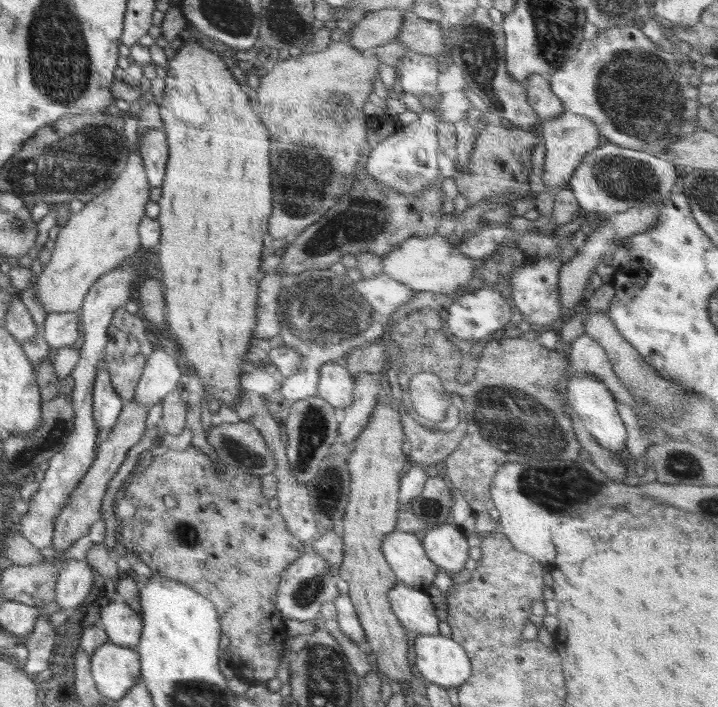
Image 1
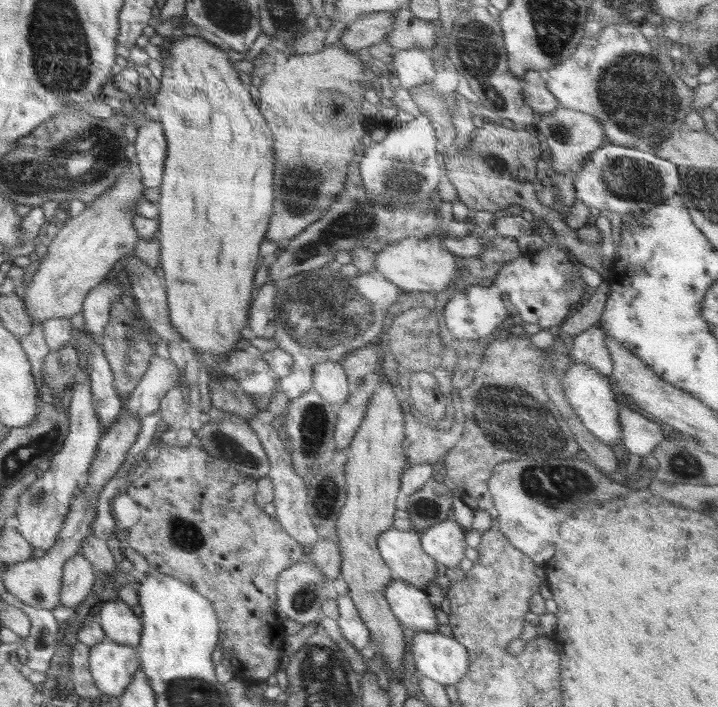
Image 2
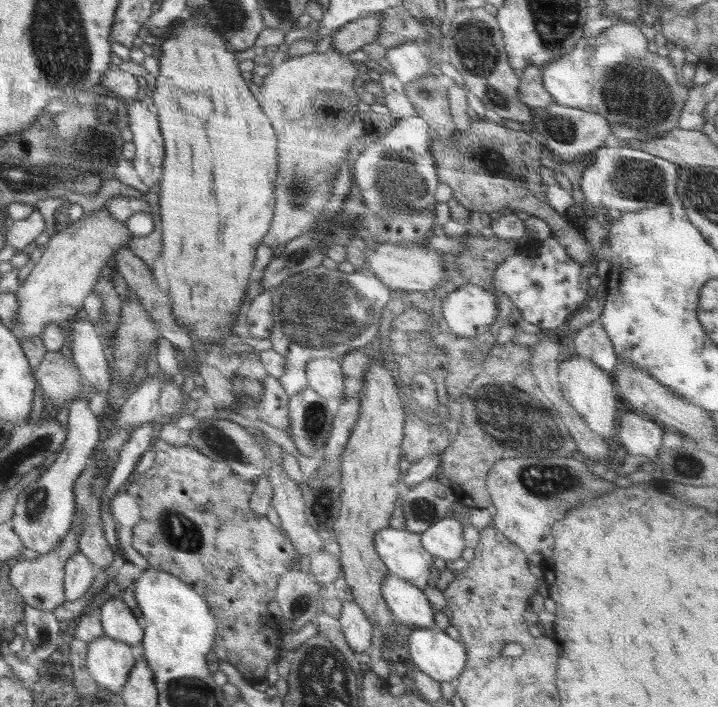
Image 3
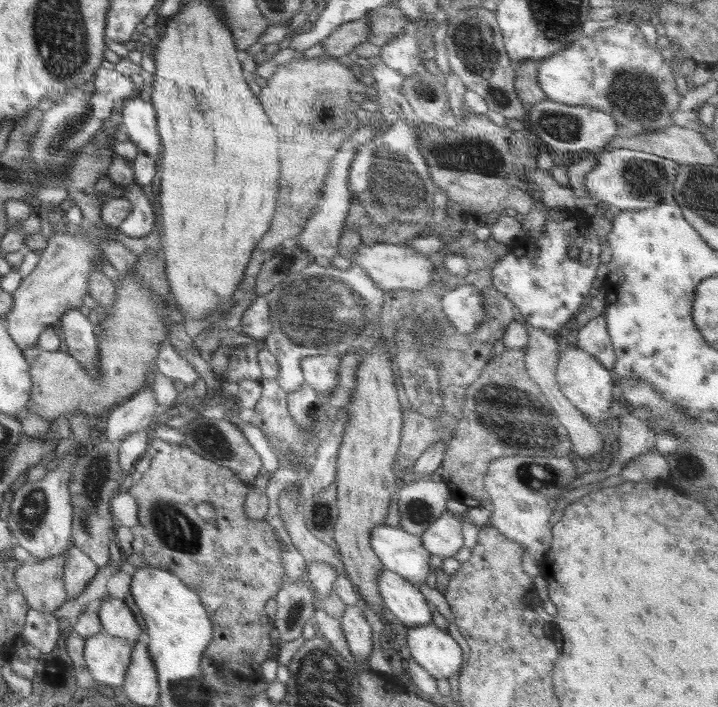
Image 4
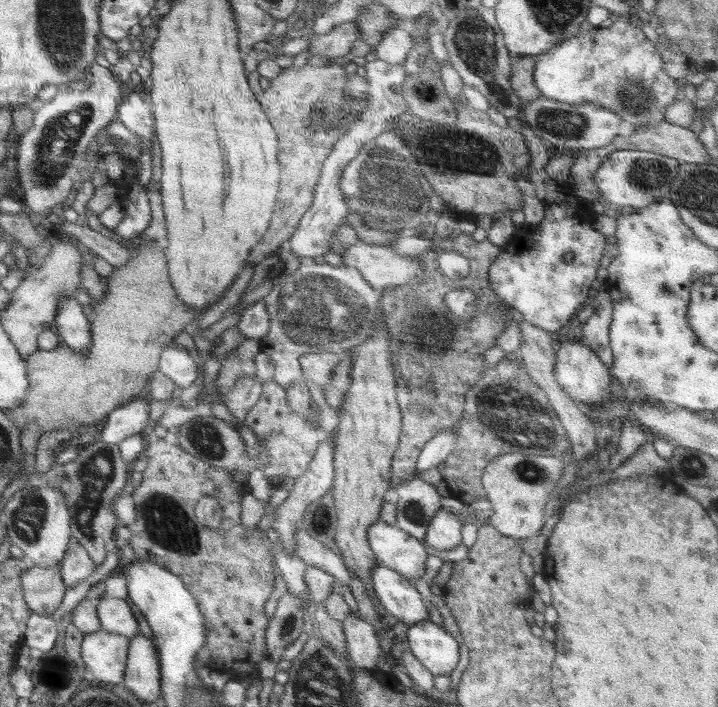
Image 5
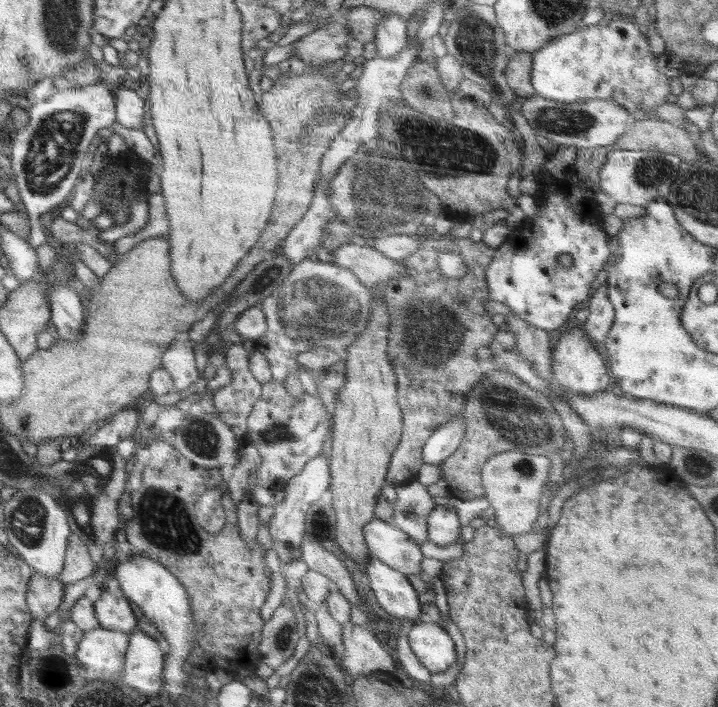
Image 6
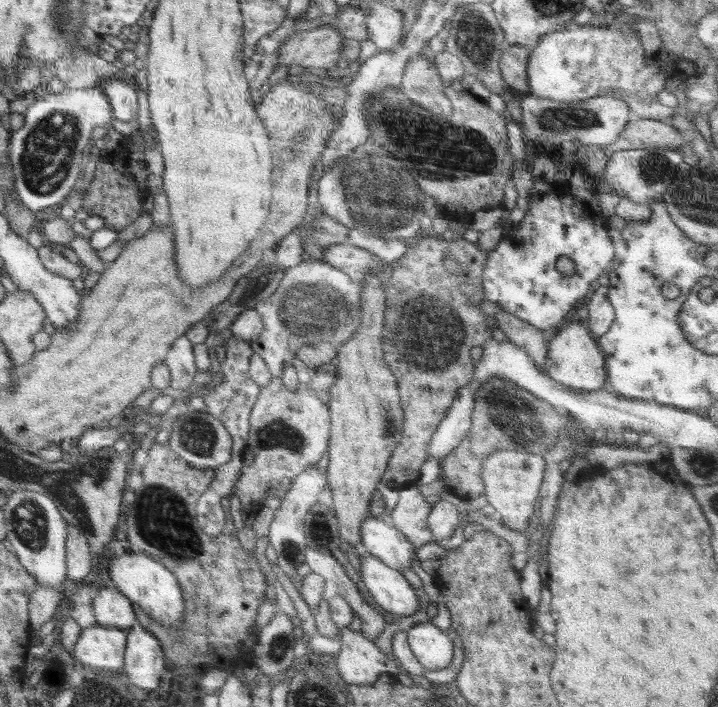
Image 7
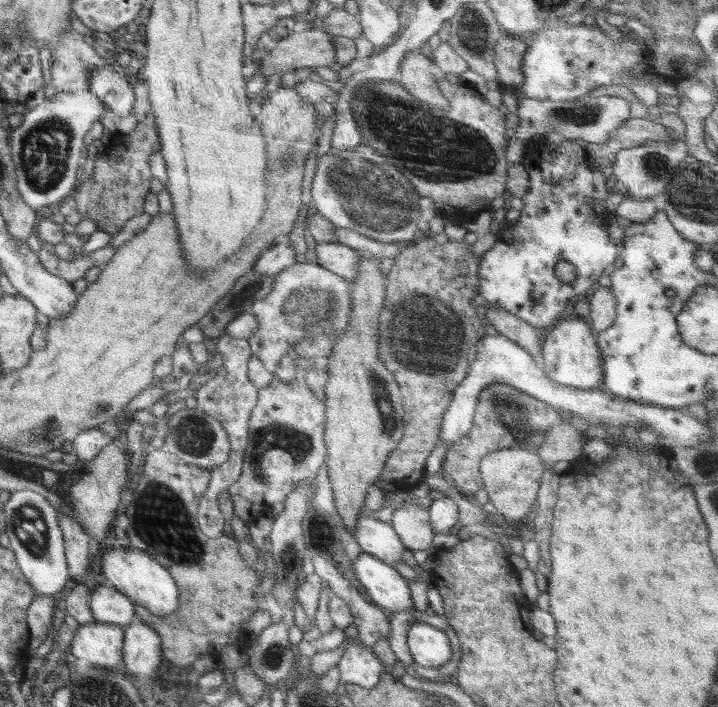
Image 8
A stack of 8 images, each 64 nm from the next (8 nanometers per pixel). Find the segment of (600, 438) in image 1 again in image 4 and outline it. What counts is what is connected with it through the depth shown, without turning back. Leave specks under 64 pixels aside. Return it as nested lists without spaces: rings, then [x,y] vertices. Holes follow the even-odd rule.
[[[565,344],[560,350],[556,379],[562,394],[574,404],[580,412],[596,426],[604,426],[606,416],[610,414],[610,406],[614,401],[612,387],[616,380],[611,370],[603,368],[588,352],[580,350],[574,344]]]

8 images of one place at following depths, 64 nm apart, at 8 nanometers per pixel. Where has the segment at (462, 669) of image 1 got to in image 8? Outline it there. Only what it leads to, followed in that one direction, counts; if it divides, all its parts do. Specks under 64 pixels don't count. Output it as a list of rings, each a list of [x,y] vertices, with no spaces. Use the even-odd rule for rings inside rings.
[[[414,622],[407,632],[412,659],[426,668],[443,667],[452,658],[448,635],[442,628],[425,622]]]

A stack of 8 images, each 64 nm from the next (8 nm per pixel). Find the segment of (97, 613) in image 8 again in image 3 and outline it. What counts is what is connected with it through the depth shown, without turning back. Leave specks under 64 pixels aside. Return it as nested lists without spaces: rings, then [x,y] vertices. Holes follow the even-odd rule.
[[[119,597],[106,601],[98,610],[104,635],[129,645],[138,645],[144,636],[141,621]]]

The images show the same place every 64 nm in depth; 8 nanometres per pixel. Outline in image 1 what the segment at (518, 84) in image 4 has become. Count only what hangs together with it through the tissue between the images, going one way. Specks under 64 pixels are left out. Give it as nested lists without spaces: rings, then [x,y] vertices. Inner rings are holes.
[[[531,74],[523,85],[526,87],[528,104],[541,120],[552,120],[565,110],[562,101],[552,92],[548,77]]]

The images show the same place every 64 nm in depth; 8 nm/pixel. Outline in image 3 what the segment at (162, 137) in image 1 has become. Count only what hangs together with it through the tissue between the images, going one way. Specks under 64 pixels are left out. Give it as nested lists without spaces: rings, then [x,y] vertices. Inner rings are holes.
[[[137,99],[128,102],[128,129],[132,131],[136,153],[133,166],[140,180],[148,186],[158,185],[163,170],[165,146],[156,113]]]

